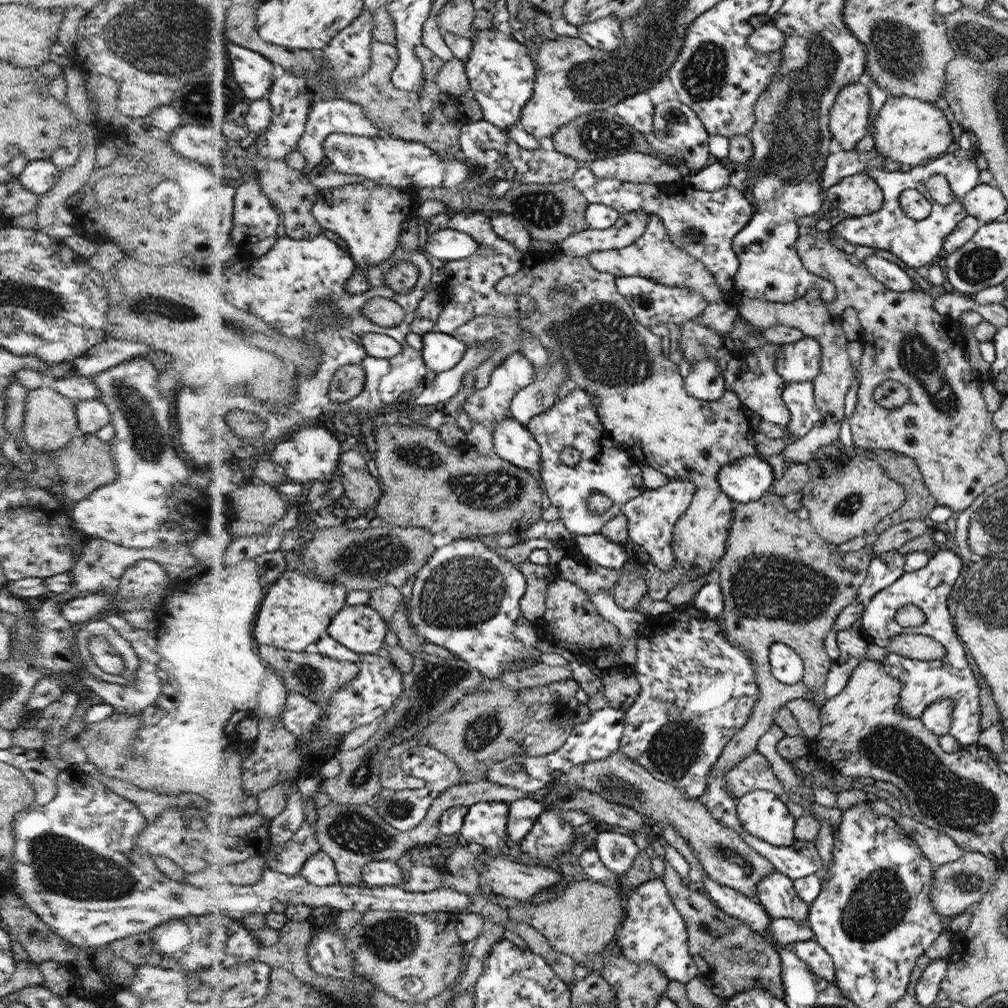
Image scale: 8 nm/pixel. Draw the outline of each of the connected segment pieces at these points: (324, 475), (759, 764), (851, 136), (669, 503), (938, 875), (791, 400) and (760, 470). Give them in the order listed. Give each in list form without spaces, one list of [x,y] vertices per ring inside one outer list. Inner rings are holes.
[[[304,428],[296,431],[294,438],[280,444],[275,449],[272,460],[286,467],[288,476],[293,482],[309,485],[311,482],[320,481],[324,484],[326,480],[334,480],[334,474],[338,472],[338,466],[344,468],[340,461],[342,458],[342,438],[336,438],[334,430],[324,428]]]
[[[755,750],[752,754],[749,754],[744,760],[742,760],[736,767],[732,768],[732,771],[729,771],[726,774],[726,789],[732,793],[732,796],[736,796],[736,800],[740,799],[740,796],[744,796],[752,791],[756,790],[766,790],[772,792],[776,795],[776,798],[781,802],[784,802],[784,805],[788,808],[790,815],[798,820],[803,815],[806,814],[805,808],[801,805],[796,805],[788,797],[787,793],[784,792],[782,783],[778,780],[773,774],[772,767],[764,755],[760,754]]]
[[[856,82],[844,87],[830,114],[831,136],[841,144],[844,151],[854,149],[856,142],[860,142],[866,136],[868,114],[868,86]]]
[[[670,478],[670,482],[656,489],[646,489],[644,494],[629,500],[621,514],[627,518],[630,540],[636,542],[649,554],[649,566],[668,572],[674,563],[674,532],[677,520],[691,506],[695,496],[695,484],[683,478]]]
[[[966,851],[955,862],[937,866],[935,874],[933,874],[935,882],[929,892],[932,908],[936,909],[941,918],[960,915],[971,910],[995,886],[996,879],[999,878],[999,871],[996,862],[980,853],[969,851]]]
[[[813,382],[786,383],[782,398],[790,411],[790,422],[786,432],[800,439],[818,422],[822,421],[819,408],[815,403]]]
[[[745,456],[719,470],[719,487],[733,502],[754,503],[769,490],[774,474],[762,458]]]

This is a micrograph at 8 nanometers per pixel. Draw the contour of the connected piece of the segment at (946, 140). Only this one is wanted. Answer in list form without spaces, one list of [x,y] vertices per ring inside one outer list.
[[[892,97],[886,100],[880,109],[871,131],[874,138],[874,148],[888,160],[899,162],[904,169],[922,165],[924,160],[930,160],[942,152],[946,152],[948,144],[952,144],[950,123],[946,120],[946,112],[936,104],[930,105],[912,97]]]

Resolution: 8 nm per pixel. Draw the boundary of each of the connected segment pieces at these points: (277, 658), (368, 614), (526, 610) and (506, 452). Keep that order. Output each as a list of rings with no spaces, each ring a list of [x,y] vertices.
[[[259,646],[259,653],[268,664],[279,668],[285,678],[287,689],[309,696],[318,704],[327,706],[335,698],[335,694],[343,686],[355,682],[359,678],[361,668],[359,663],[349,660],[338,660],[310,652],[292,652],[277,646]]]
[[[371,604],[346,606],[332,621],[329,633],[342,644],[363,654],[376,654],[385,648],[388,625]]]
[[[524,561],[518,567],[523,572],[527,582],[526,594],[519,600],[519,607],[529,621],[535,621],[546,610],[546,591],[548,590],[548,585],[556,580],[556,576],[552,574],[547,564],[539,565]]]
[[[508,416],[499,420],[490,429],[494,453],[530,473],[541,472],[541,449],[534,434],[520,421]]]

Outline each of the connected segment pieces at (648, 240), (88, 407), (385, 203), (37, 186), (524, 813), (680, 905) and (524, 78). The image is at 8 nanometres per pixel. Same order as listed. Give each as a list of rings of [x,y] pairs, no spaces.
[[[649,215],[644,234],[626,248],[618,250],[597,250],[586,256],[587,260],[600,272],[607,272],[616,277],[643,276],[666,286],[683,286],[704,296],[707,304],[725,300],[725,292],[717,283],[716,277],[695,259],[690,253],[681,251],[668,236],[663,220],[656,215]]]
[[[98,399],[81,400],[75,405],[78,433],[96,434],[99,440],[110,443],[115,429],[108,407]]]
[[[364,182],[322,189],[313,211],[323,228],[334,231],[347,242],[354,257],[357,271],[347,282],[350,293],[369,292],[371,269],[395,256],[401,246],[404,222],[416,214],[422,203],[418,192],[416,187],[376,186]]]
[[[36,159],[27,162],[17,181],[26,190],[40,196],[46,194],[58,182],[60,173],[51,159]]]
[[[522,799],[511,803],[511,814],[508,816],[507,833],[510,841],[517,844],[524,839],[536,820],[544,812],[542,803],[534,799]]]
[[[665,862],[661,878],[671,901],[680,913],[687,931],[687,945],[698,967],[697,979],[701,980],[720,999],[755,988],[768,989],[782,999],[784,985],[781,977],[781,958],[761,935],[746,923],[724,913],[710,898],[694,893],[693,886],[684,886],[678,872]]]
[[[479,30],[473,38],[473,47],[465,62],[465,73],[474,98],[481,106],[483,119],[498,125],[507,133],[507,128],[518,124],[522,110],[534,95],[537,68],[530,58],[526,45],[500,30]]]

